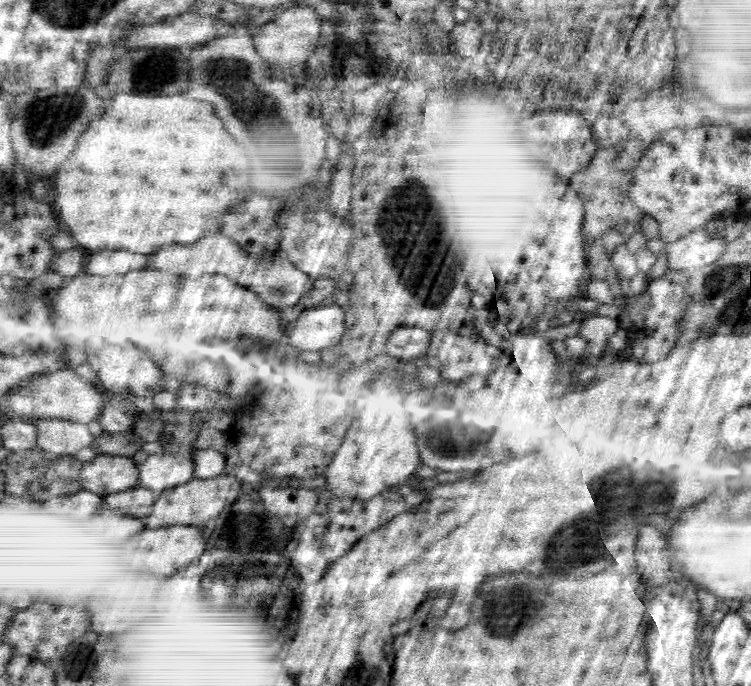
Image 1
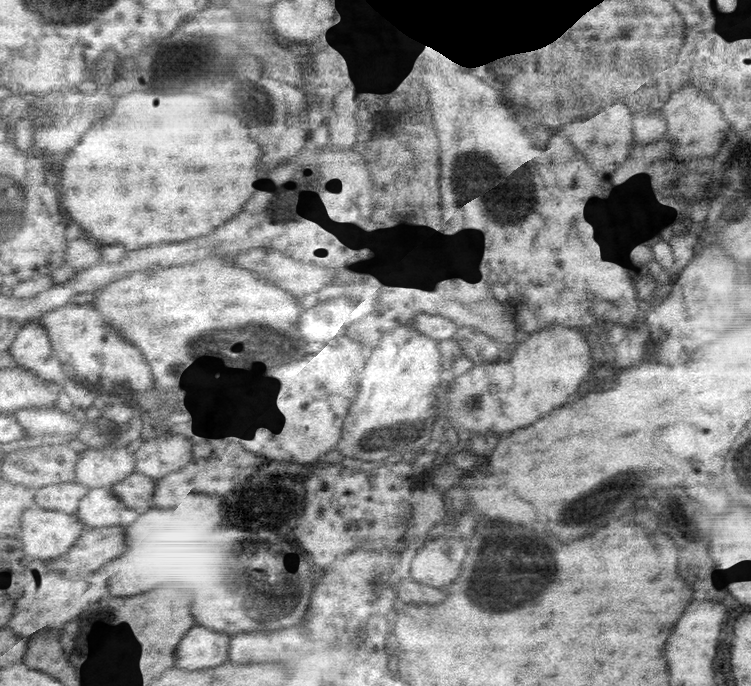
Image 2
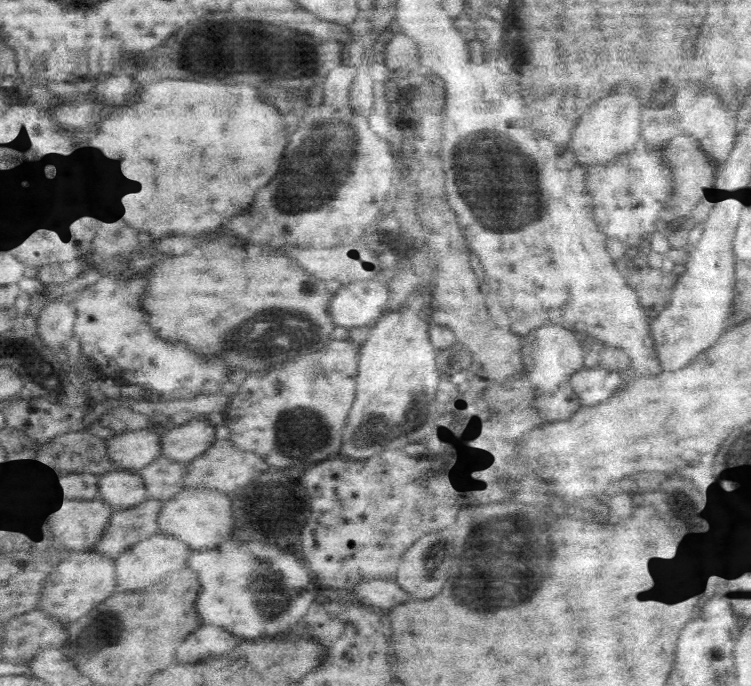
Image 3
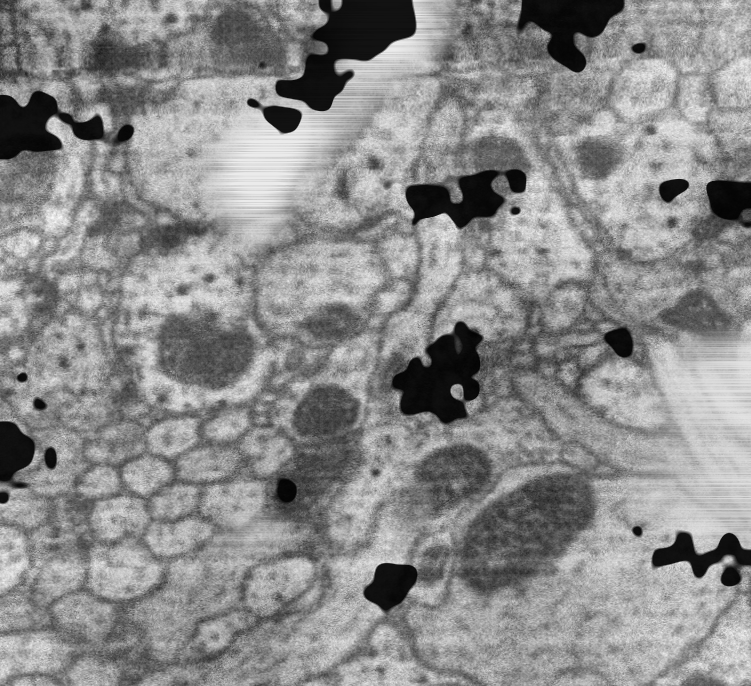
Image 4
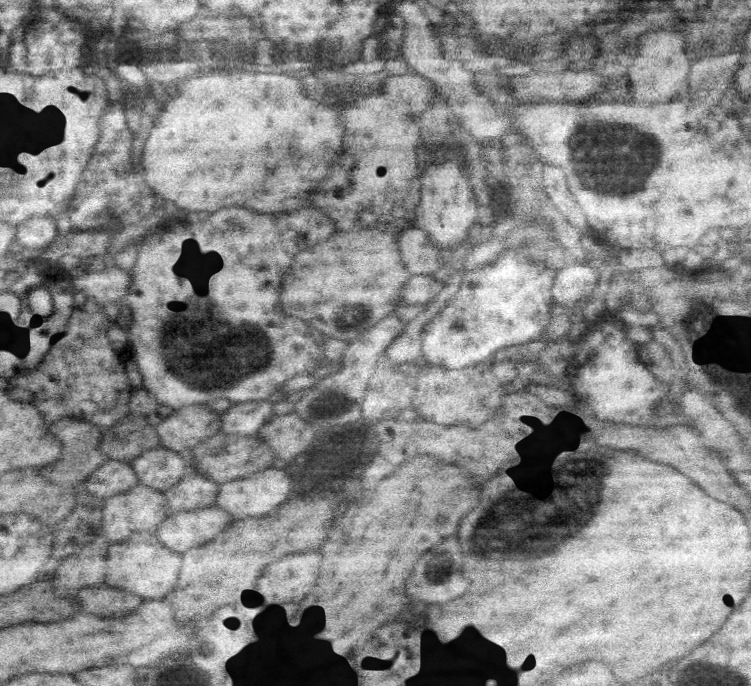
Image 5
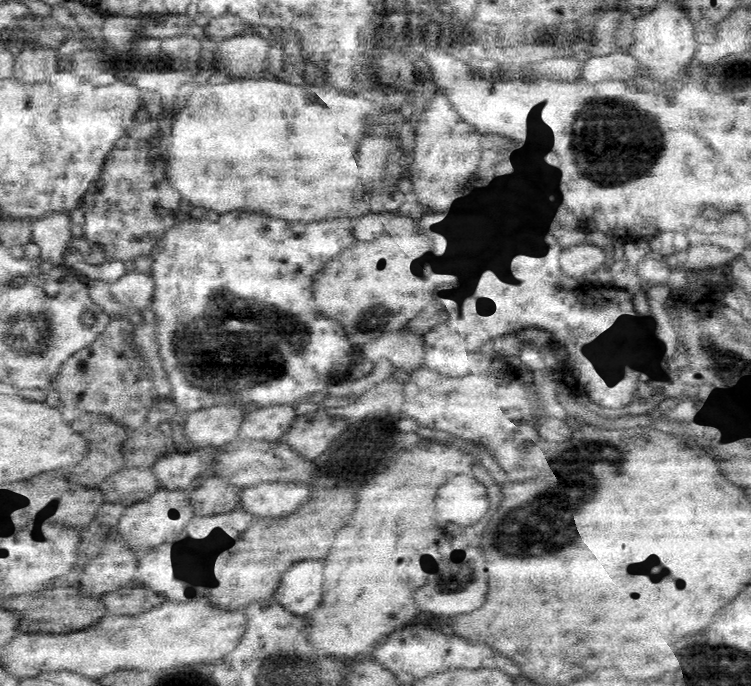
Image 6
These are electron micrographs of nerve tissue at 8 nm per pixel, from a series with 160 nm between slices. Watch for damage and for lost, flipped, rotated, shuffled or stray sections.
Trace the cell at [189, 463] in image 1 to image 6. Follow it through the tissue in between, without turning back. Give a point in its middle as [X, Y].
[272, 421]

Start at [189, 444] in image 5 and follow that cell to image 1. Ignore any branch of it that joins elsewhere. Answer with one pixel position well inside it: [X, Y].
[107, 475]

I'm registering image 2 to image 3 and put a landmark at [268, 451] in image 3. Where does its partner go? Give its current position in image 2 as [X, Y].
[278, 443]

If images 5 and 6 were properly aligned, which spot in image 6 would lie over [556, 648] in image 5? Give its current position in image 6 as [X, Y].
[562, 658]

